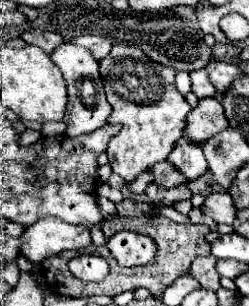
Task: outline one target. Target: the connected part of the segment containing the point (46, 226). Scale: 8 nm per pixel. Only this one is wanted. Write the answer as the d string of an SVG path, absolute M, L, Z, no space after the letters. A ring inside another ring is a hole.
M41 218L27 226L21 240L21 252L33 264L39 264L47 256L59 254L63 250L83 250L91 246L89 228L73 226L57 218Z

